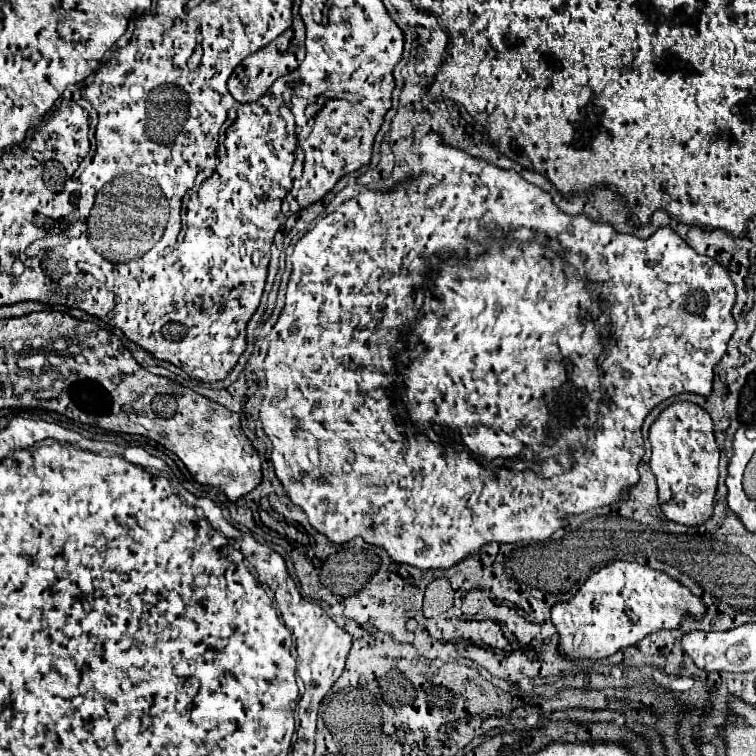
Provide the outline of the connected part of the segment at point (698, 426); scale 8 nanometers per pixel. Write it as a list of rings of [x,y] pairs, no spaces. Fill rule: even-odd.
[[[674,402],[662,410],[650,426],[650,468],[658,482],[658,502],[668,520],[686,526],[700,526],[712,516],[718,480],[718,444],[708,412],[690,402]],[[670,502],[682,506],[670,506]]]

